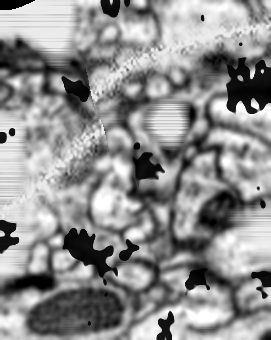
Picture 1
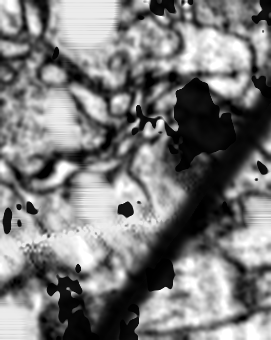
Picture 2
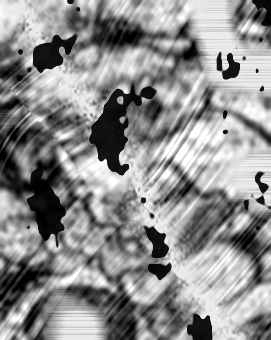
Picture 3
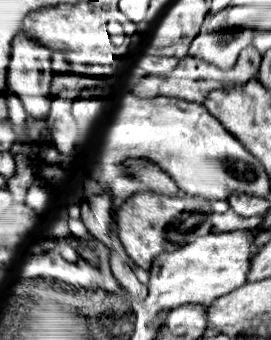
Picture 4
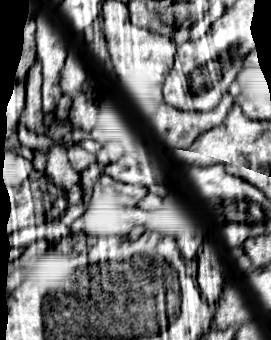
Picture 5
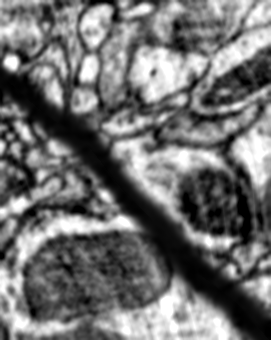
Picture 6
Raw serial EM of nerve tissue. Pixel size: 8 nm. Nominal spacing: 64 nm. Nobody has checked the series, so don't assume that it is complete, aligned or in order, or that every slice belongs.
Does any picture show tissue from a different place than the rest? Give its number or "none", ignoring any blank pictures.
none

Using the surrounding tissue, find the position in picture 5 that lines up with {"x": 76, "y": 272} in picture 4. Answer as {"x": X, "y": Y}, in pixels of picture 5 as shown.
{"x": 130, "y": 248}

